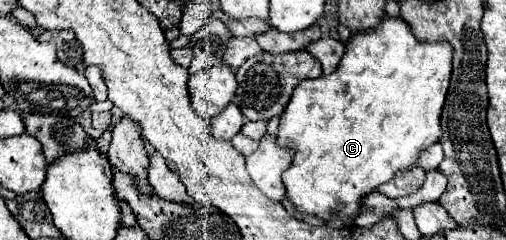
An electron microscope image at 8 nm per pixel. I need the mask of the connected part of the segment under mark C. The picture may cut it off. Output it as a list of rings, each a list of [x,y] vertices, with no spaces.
[[[383,18],[381,26],[359,32],[345,44],[345,56],[333,74],[303,80],[293,90],[277,132],[277,144],[293,150],[293,162],[283,172],[283,184],[295,210],[321,220],[355,218],[367,194],[393,180],[397,172],[417,166],[417,156],[441,138],[439,118],[449,88],[451,58],[453,48],[449,44],[419,44],[401,18]]]

